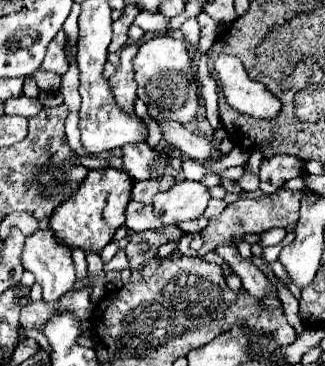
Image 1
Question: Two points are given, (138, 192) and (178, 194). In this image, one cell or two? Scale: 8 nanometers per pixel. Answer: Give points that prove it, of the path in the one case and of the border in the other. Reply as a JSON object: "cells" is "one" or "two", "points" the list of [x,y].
{"cells":"two","points":[[151,205],[153,204],[154,196],[158,194],[158,192],[169,190],[175,183]]}

